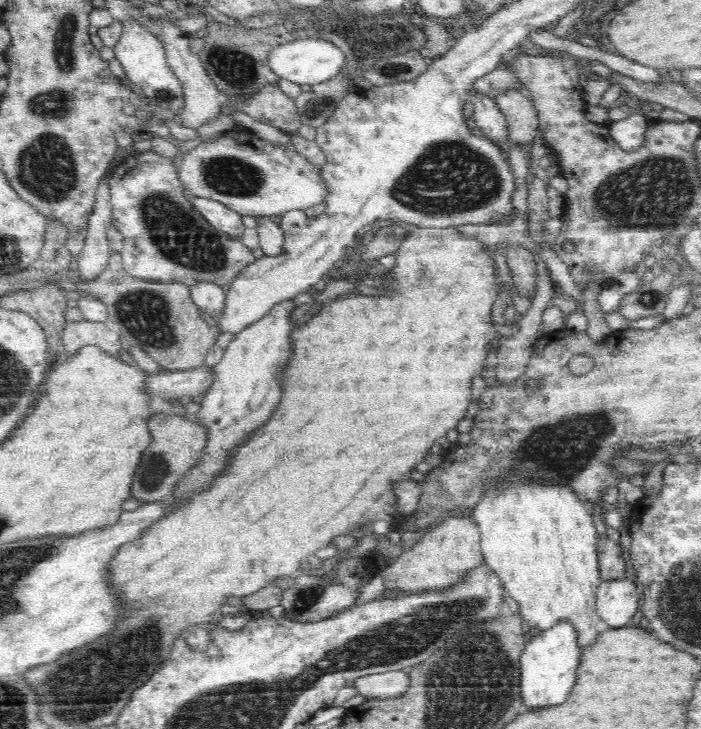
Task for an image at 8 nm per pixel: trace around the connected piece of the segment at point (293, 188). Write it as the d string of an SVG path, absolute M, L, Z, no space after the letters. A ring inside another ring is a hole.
M247 129L228 131L217 141L203 141L177 163L179 179L192 196L215 200L242 216L277 219L289 210L324 203L327 197L320 167L300 156L290 142L274 145Z

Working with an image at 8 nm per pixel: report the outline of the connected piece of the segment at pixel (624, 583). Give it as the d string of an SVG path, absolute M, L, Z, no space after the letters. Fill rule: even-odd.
M626 578L602 581L596 591L596 610L605 627L632 625L642 596L640 586Z

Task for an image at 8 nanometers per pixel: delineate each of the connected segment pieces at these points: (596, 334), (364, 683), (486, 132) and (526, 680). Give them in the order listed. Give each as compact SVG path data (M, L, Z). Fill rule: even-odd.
M592 281L586 288L582 288L585 304L583 312L588 320L587 334L593 342L604 342L608 336L613 333L604 318L605 313L600 309L598 303L598 294L605 288L605 284Z
M408 670L361 676L353 682L366 699L382 700L401 696L410 686Z
M472 94L469 99L474 104L472 116L474 124L482 129L484 137L505 148L507 146L507 122L494 98Z
M567 620L541 631L527 642L520 655L520 694L528 710L542 710L566 702L570 696L580 664L582 648L578 646L577 632Z

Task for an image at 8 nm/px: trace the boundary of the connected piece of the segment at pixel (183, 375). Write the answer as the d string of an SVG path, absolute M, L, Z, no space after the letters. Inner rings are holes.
M206 365L190 370L158 372L146 378L146 393L152 398L190 398L208 391L214 380L213 368Z

